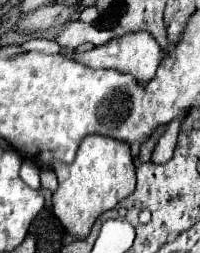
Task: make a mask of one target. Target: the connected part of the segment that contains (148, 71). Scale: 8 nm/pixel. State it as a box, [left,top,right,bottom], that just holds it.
[61,32,163,84]

